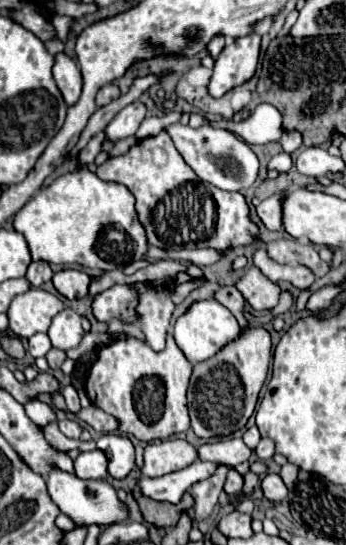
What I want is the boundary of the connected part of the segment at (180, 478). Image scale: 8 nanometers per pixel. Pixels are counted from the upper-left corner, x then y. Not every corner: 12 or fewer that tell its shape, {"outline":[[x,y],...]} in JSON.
{"outline":[[197,460],[165,474],[143,476],[139,488],[153,500],[177,504],[197,482],[217,472],[217,462]]}

